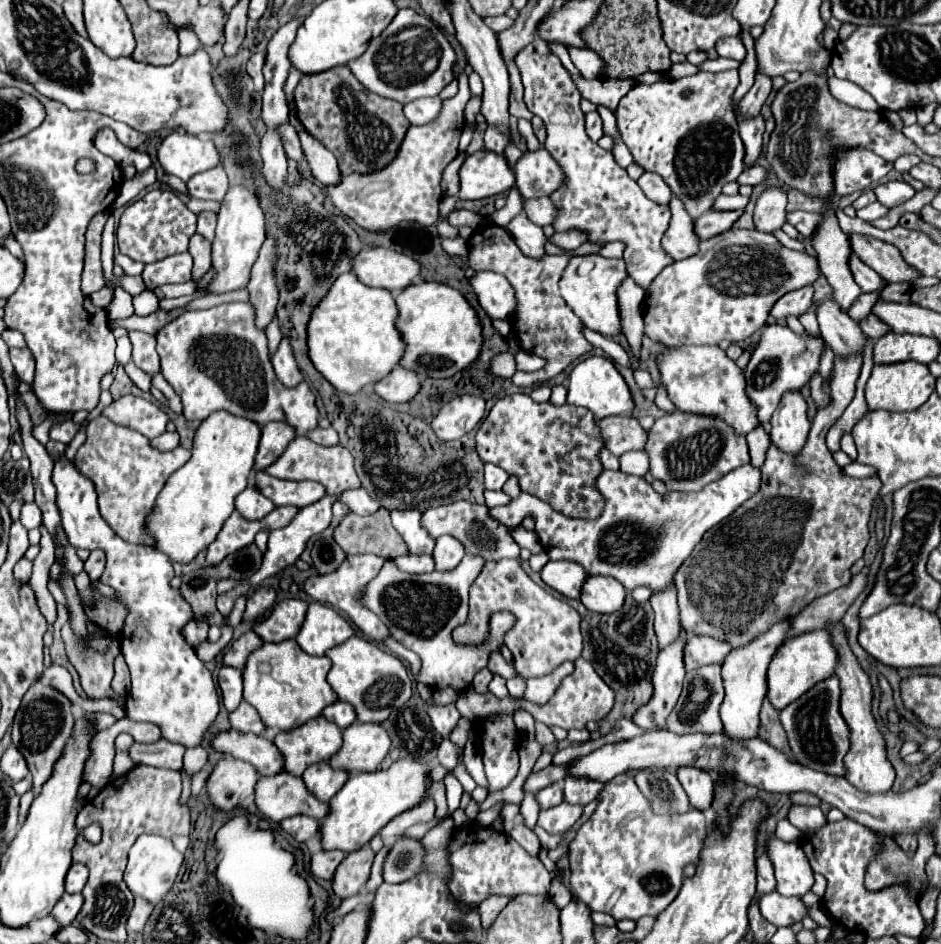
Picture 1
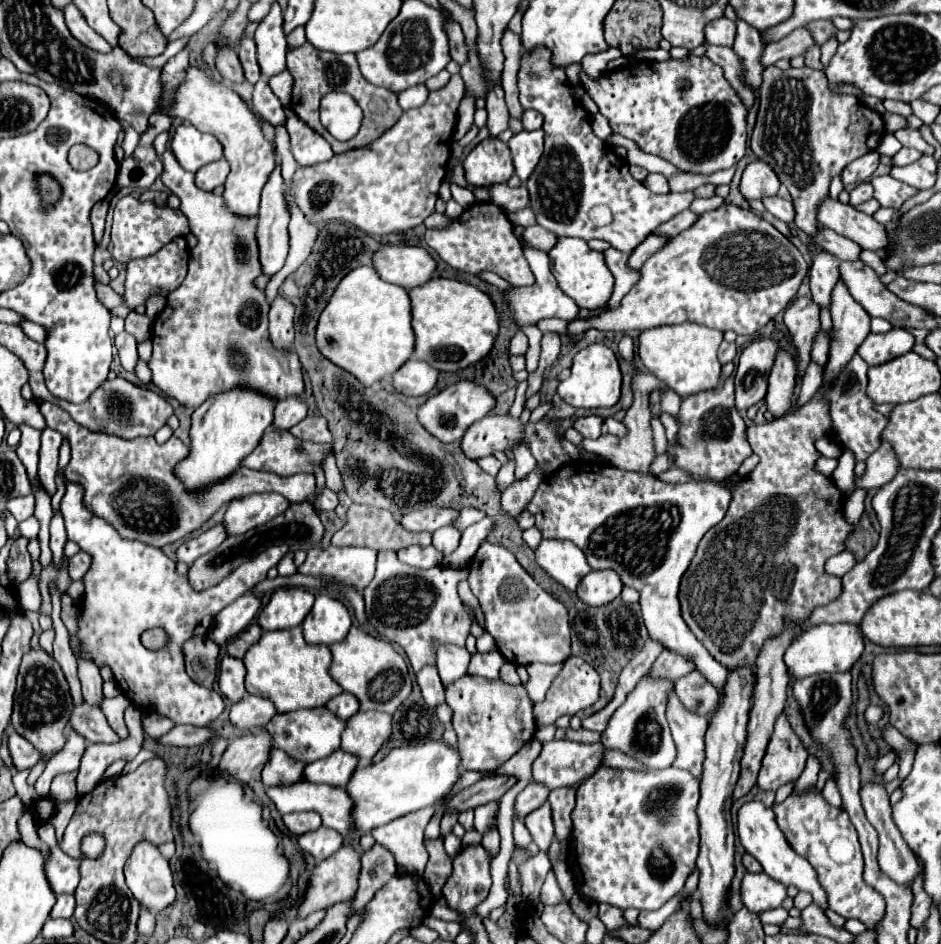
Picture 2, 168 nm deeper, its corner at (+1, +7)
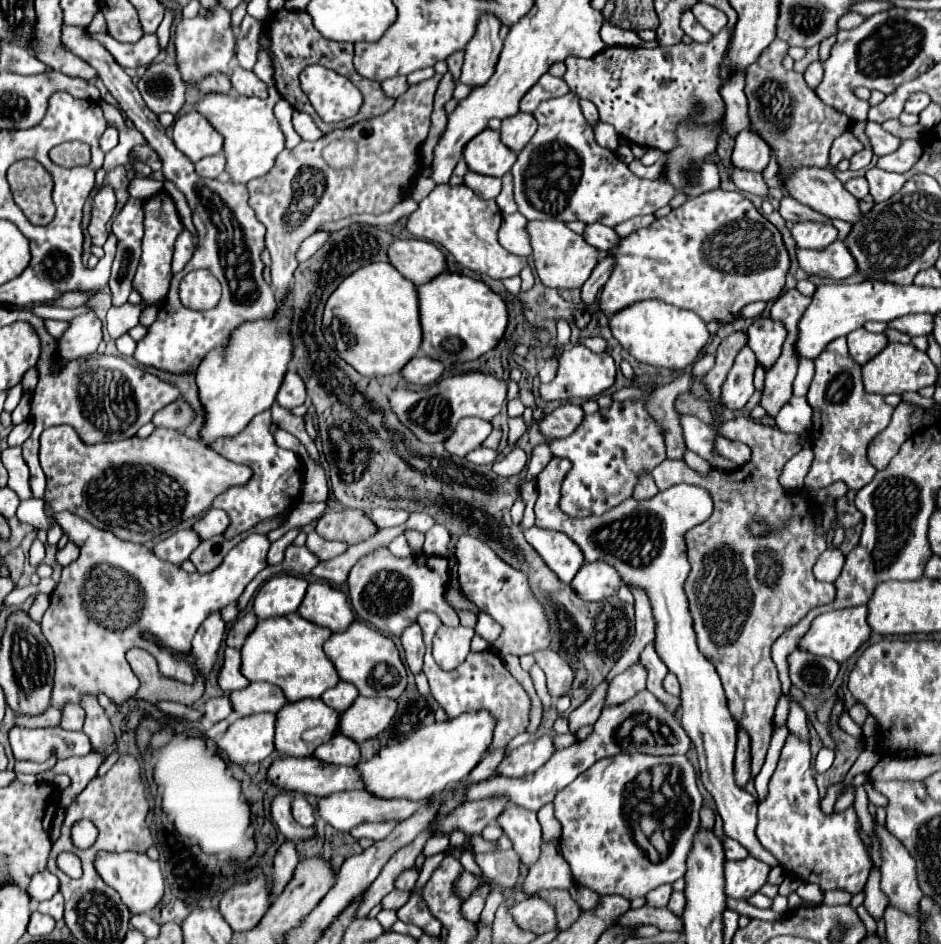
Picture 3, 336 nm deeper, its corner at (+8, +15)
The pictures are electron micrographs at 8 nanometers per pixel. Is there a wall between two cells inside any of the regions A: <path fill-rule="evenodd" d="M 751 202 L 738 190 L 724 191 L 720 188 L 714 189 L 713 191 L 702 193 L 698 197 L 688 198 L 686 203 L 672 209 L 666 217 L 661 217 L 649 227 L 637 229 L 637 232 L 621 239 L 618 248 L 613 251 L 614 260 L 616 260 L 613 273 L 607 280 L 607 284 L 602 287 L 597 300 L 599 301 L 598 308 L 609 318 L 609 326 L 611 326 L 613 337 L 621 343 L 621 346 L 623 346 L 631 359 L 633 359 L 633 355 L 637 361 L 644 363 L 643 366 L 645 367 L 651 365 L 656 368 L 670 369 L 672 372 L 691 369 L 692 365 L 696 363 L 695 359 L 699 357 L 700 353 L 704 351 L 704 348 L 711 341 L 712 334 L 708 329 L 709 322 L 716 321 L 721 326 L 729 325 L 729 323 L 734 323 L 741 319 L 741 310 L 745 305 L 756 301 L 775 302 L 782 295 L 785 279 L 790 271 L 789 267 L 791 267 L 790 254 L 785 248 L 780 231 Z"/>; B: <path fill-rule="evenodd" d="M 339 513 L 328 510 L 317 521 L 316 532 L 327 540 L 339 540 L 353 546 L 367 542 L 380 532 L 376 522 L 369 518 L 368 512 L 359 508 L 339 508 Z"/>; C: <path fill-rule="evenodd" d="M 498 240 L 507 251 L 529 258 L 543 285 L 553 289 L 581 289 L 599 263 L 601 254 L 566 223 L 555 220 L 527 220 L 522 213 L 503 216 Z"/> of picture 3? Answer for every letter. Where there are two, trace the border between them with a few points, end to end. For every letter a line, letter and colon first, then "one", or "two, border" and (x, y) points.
A: two, border (609, 318), (638, 300), (657, 299), (689, 308), (707, 323)
B: one
C: two, border (528, 220), (526, 231), (531, 248), (529, 258)

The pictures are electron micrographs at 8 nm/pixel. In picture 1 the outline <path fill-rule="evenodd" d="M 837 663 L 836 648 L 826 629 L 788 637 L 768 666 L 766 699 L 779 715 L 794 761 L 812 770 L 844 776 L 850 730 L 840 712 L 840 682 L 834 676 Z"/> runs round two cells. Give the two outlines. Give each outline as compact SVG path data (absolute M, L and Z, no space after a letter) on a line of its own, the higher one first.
M826 629L805 632L788 637L777 650L767 669L766 699L777 713L789 706L813 688L815 684L834 675L838 663L836 648L832 646L831 635Z
M837 676L818 682L803 696L778 712L792 750L793 760L812 770L844 776L844 757L850 747L850 730L840 712L840 682Z

